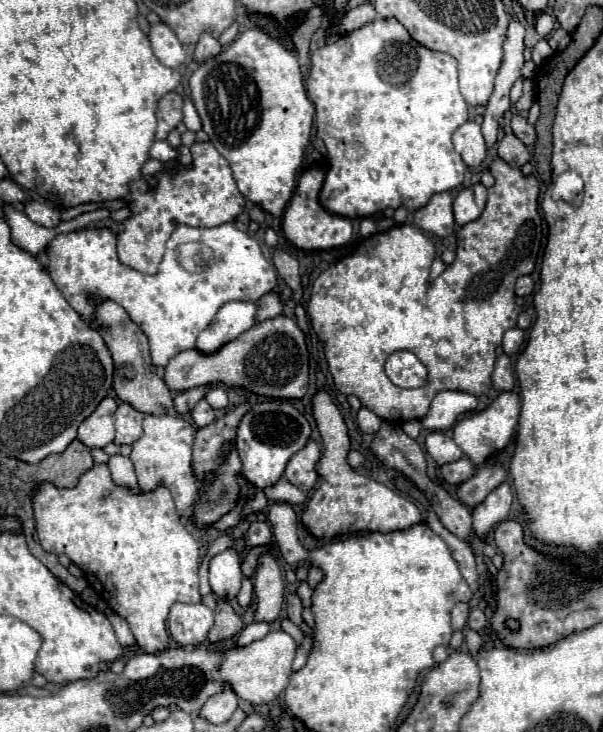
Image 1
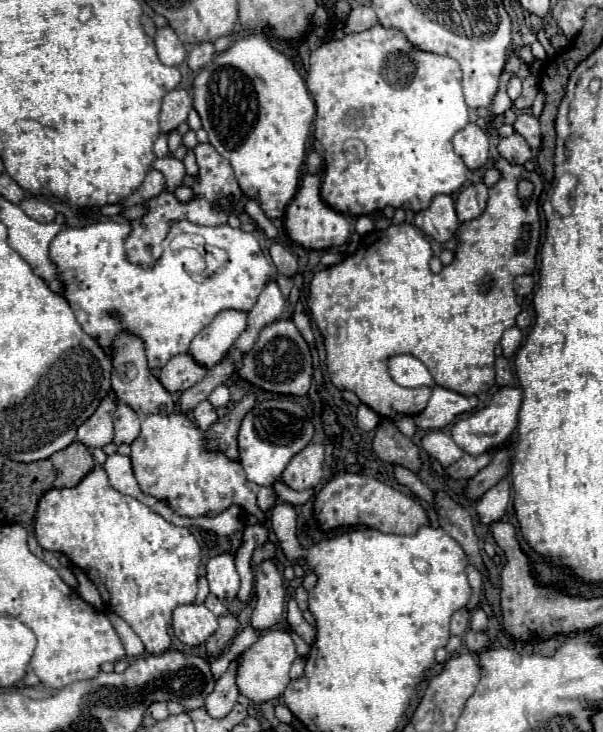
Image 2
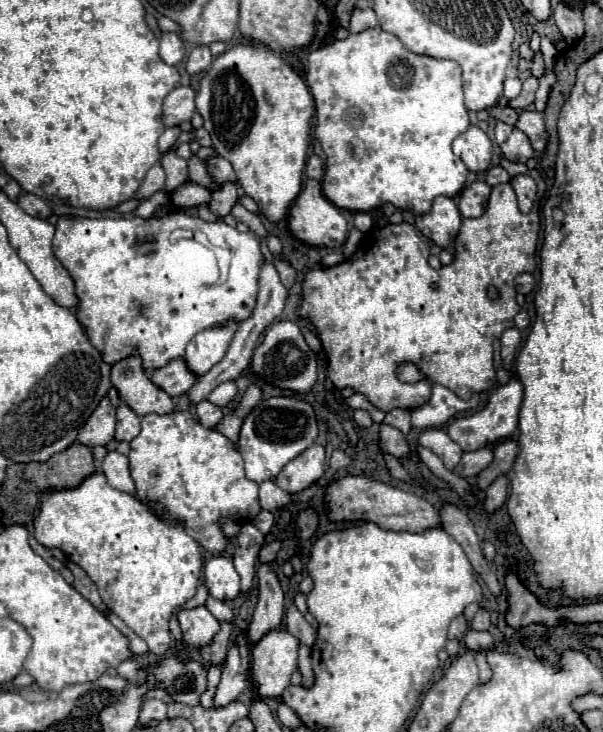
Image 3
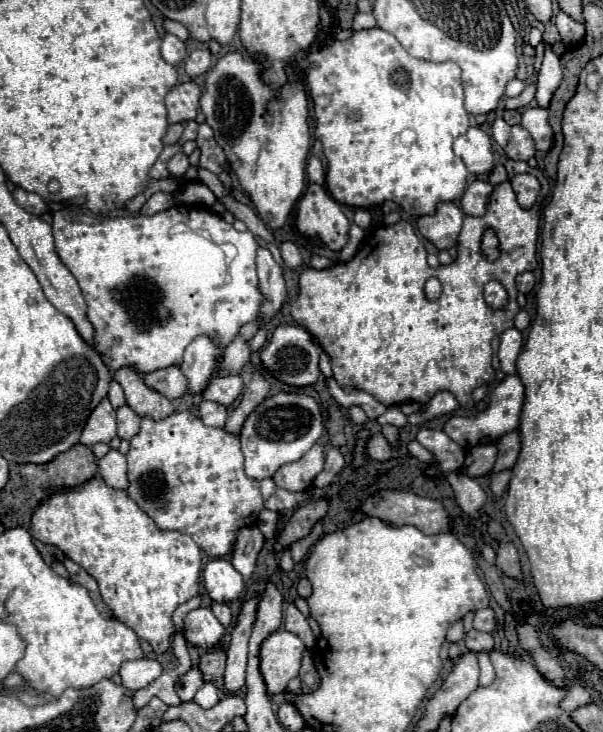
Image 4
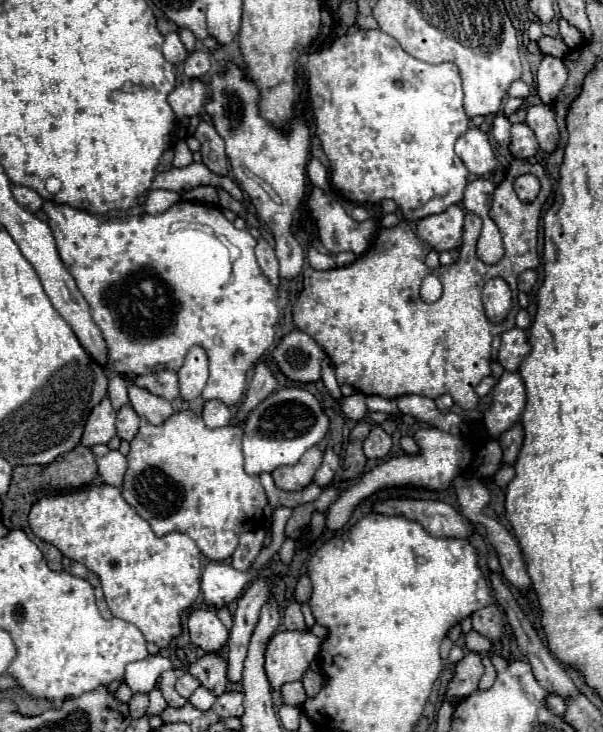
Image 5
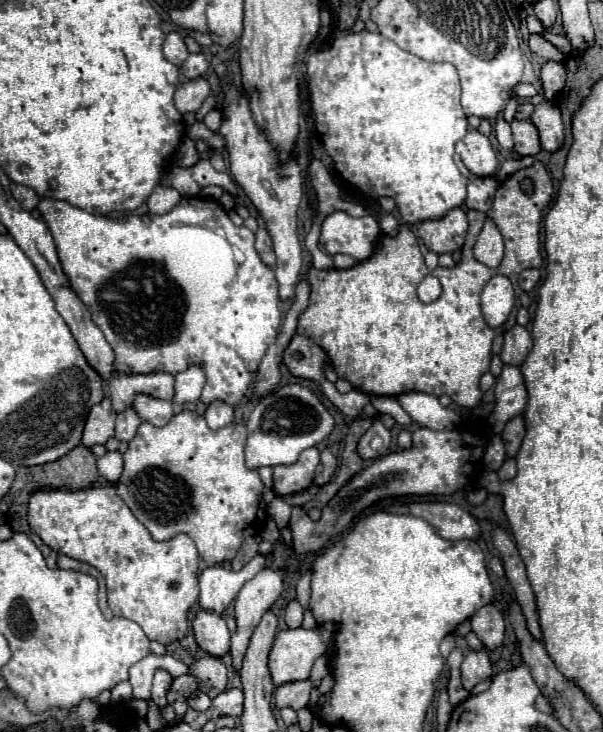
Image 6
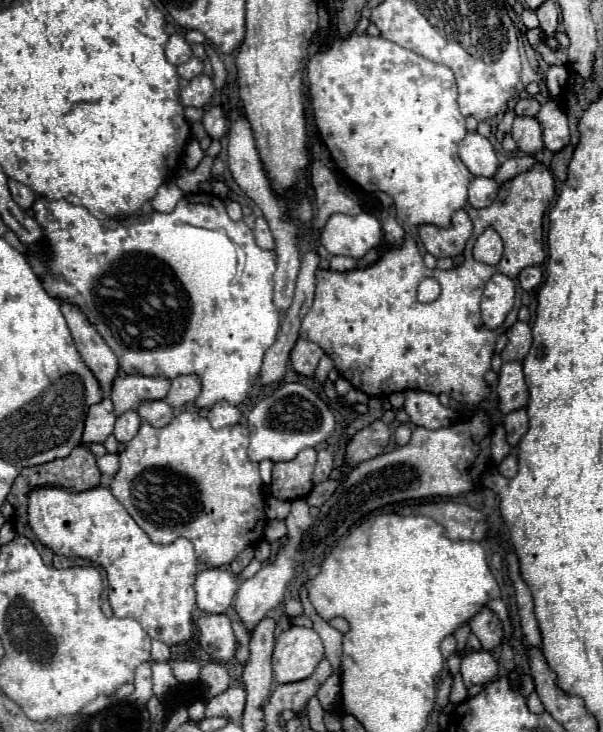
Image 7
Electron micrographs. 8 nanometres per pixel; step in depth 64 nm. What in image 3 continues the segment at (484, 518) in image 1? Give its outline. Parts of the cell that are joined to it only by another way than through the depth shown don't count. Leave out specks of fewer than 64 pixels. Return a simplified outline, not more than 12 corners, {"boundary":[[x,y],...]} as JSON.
{"boundary":[[496,478],[484,494],[484,510],[496,512],[506,502],[508,478]]}

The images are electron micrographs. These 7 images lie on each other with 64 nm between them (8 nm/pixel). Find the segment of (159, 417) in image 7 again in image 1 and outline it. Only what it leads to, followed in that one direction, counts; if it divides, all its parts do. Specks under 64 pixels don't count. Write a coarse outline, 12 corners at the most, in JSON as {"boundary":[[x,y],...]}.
{"boundary":[[112,300],[96,302],[114,390],[138,412],[168,414],[172,392],[144,332]]}

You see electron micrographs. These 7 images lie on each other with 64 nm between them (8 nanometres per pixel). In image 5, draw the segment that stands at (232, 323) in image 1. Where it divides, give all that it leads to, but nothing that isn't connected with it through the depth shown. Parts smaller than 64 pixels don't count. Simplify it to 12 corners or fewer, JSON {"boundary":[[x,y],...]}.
{"boundary":[[192,346],[178,370],[180,396],[198,398],[208,380],[208,354]]}

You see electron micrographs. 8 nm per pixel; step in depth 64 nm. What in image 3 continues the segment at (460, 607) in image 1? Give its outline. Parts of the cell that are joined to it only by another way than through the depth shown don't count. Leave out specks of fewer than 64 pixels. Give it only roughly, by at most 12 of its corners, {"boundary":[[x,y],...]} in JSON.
{"boundary":[[464,614],[448,628],[448,638],[460,640],[468,630]]}

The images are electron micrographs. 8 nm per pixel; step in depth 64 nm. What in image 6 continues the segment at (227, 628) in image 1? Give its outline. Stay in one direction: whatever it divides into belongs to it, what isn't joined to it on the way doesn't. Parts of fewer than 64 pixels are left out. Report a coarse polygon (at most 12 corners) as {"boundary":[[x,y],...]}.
{"boundary":[[214,656],[190,664],[190,674],[212,698],[228,684],[222,660]]}

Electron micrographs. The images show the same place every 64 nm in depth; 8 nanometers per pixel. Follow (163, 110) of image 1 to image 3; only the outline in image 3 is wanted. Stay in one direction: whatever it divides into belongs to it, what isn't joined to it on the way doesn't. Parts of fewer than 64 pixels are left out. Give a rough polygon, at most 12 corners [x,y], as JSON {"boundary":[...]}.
{"boundary":[[178,86],[164,98],[164,126],[194,114],[196,92]]}

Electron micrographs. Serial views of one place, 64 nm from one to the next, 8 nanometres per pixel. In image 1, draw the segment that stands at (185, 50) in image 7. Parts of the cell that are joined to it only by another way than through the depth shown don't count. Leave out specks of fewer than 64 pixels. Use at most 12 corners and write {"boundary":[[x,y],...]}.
{"boundary":[[162,22],[152,24],[150,44],[170,68],[184,62],[184,48]]}

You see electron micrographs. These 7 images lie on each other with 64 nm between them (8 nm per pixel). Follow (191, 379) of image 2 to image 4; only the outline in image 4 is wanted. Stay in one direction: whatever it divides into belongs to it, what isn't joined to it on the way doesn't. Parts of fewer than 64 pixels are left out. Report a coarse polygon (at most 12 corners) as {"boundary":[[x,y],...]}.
{"boundary":[[180,366],[156,370],[142,378],[170,400],[188,390]]}

